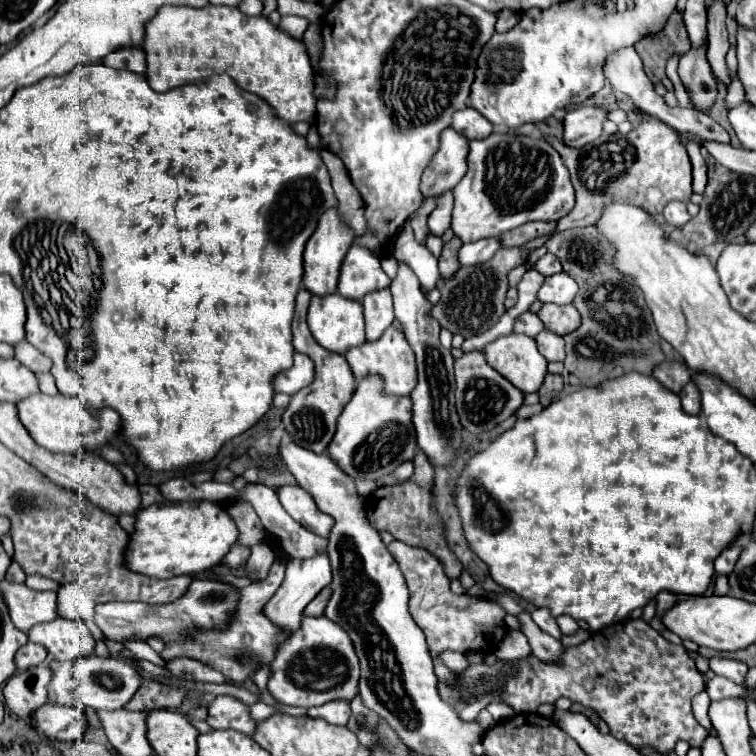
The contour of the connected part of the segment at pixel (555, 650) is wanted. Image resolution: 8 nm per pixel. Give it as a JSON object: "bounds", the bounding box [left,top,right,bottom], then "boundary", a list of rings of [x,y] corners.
{"bounds":[518,612,564,662],"boundary":[[[528,612],[520,614],[520,616],[518,616],[518,622],[520,622],[520,632],[528,638],[534,656],[538,656],[540,660],[550,660],[550,662],[554,662],[554,660],[560,658],[560,654],[562,654],[562,650],[564,650],[564,646],[560,644],[560,640],[556,640],[556,638],[548,636],[546,632],[542,632],[542,630],[532,622],[532,618],[530,618]]]}

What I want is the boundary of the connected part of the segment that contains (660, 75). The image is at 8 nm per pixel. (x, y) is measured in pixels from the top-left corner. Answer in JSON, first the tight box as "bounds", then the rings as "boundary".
{"bounds":[634,10,690,82],"boundary":[[[674,10],[670,14],[670,18],[666,20],[666,26],[660,32],[650,34],[642,42],[638,42],[634,48],[644,58],[644,68],[646,68],[648,78],[652,82],[664,80],[666,78],[664,68],[666,68],[668,58],[674,54],[682,56],[684,52],[690,50],[688,34],[682,24],[682,14],[678,10]]]}

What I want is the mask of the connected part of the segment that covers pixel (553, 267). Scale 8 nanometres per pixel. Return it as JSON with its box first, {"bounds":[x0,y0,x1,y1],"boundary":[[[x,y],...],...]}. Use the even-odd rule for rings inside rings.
{"bounds":[534,252,562,276],"boundary":[[[546,252],[542,258],[538,258],[538,262],[534,264],[534,268],[536,268],[542,276],[552,276],[552,274],[556,274],[556,272],[562,272],[560,262],[558,262],[556,256],[550,254],[550,252]]]}

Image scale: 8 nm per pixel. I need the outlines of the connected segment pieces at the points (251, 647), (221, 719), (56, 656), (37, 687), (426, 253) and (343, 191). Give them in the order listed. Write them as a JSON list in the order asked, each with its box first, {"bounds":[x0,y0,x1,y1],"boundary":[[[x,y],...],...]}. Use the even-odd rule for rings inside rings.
[{"bounds":[162,562,286,682],"boundary":[[[274,562],[268,572],[268,578],[264,578],[260,582],[252,582],[250,586],[242,588],[242,598],[240,598],[236,618],[224,632],[198,634],[192,640],[170,642],[170,644],[166,644],[162,658],[170,660],[174,656],[188,656],[188,658],[200,660],[204,664],[210,664],[210,668],[220,670],[232,682],[244,682],[260,664],[270,664],[274,660],[274,652],[276,652],[278,644],[284,642],[286,636],[274,624],[270,624],[270,620],[266,620],[266,616],[262,616],[262,606],[274,596],[276,588],[282,584],[284,568],[286,566],[282,562]]]},{"bounds":[205,696,258,736],"boundary":[[[234,696],[214,698],[214,704],[208,706],[208,716],[205,721],[213,729],[236,730],[248,736],[254,736],[254,728],[258,726],[258,720],[250,720],[248,704],[244,704]]]},{"bounds":[28,618,96,662],"boundary":[[[56,618],[46,624],[38,624],[28,632],[28,638],[42,644],[52,660],[74,662],[76,658],[92,656],[96,640],[82,620]]]},{"bounds":[4,664,52,720],"boundary":[[[38,664],[36,668],[14,674],[4,686],[4,698],[10,710],[28,720],[30,714],[46,702],[46,684],[50,678],[52,668],[48,664]]]},{"bounds":[392,222,440,296],"boundary":[[[409,222],[405,223],[392,241],[392,255],[412,268],[420,280],[420,290],[424,296],[436,288],[436,282],[440,278],[438,260],[432,256],[428,248],[420,246],[414,240],[414,233]]]},{"bounds":[320,150,366,236],"boundary":[[[320,150],[320,154],[322,154],[322,160],[324,160],[324,164],[330,172],[332,188],[334,188],[336,198],[340,202],[338,204],[338,214],[342,216],[344,224],[348,228],[352,228],[356,236],[360,236],[366,230],[366,218],[364,218],[362,208],[360,208],[362,200],[360,200],[358,192],[354,190],[354,186],[350,184],[350,178],[346,174],[346,168],[344,168],[342,160],[328,150]]]}]

